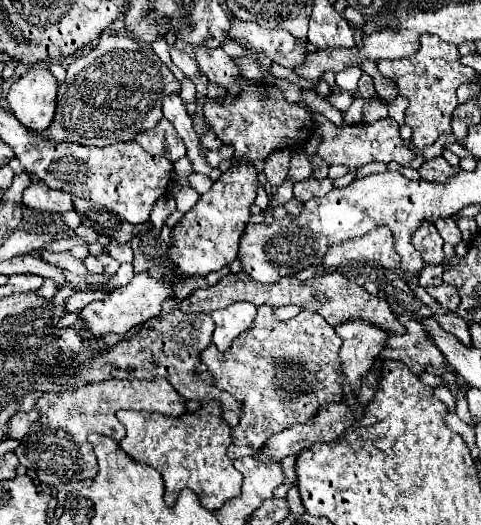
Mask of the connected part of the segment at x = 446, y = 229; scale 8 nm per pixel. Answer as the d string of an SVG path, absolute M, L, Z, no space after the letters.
M448 217L448 219L438 219L438 221L436 221L436 229L438 229L440 237L442 237L446 243L450 243L450 245L458 245L458 243L462 241L462 233L460 233L460 229L458 229L458 225L456 225L456 221L454 221L452 217Z

